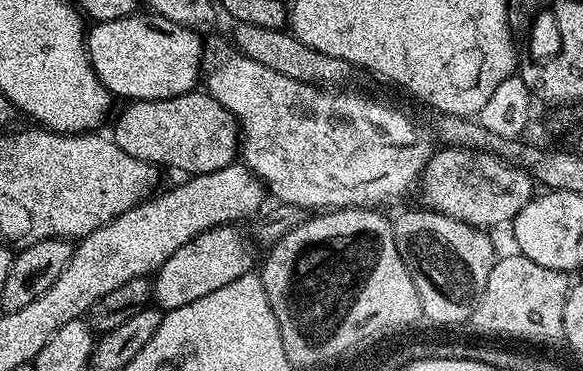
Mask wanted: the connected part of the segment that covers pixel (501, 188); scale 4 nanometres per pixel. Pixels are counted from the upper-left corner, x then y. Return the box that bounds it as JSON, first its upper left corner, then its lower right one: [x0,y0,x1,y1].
[417,147,533,230]

